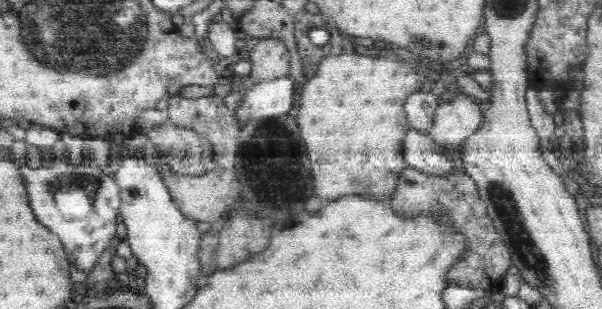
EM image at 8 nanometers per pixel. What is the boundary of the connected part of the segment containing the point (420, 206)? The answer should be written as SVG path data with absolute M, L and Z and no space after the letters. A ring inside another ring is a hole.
M405 166L398 174L396 190L390 195L390 201L401 215L414 215L418 211L432 213L438 208L449 209L449 215L455 219L457 227L469 237L469 248L462 263L454 265L450 271L449 283L459 283L468 287L482 287L496 291L501 278L513 265L511 253L496 229L496 224L487 212L486 203L480 198L477 183L462 171L459 166L452 167L442 174L424 173L414 167Z

